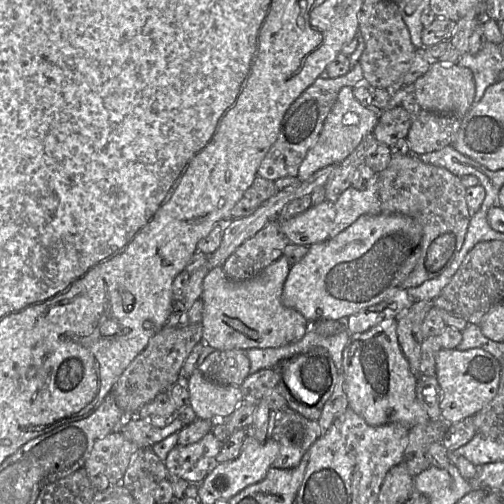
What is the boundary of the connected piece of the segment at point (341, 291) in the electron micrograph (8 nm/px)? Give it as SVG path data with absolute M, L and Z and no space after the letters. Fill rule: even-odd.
M386 213L362 215L336 236L308 247L306 255L290 267L282 303L297 310L310 323L345 321L401 287L418 262L421 239L422 228L411 217Z

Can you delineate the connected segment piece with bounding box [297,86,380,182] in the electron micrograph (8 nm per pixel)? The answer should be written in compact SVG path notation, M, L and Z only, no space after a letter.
M344 86L338 93L335 104L326 117L323 128L315 144L308 150L302 161L297 177L303 182L314 173L330 165L338 165L361 142L361 140L373 132L378 122L378 111L363 106L355 97L353 87Z

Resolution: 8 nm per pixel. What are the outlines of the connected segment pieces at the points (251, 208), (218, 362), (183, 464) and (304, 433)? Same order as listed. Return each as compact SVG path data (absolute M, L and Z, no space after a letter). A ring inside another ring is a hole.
M257 176L232 208L231 218L242 218L253 214L266 200L278 192L274 181Z
M242 349L215 350L198 369L203 376L217 384L240 387L250 375L250 360Z
M209 432L194 444L176 445L164 461L168 477L178 477L192 484L200 484L216 467L215 459L222 444Z
M290 409L276 413L276 424L271 438L279 443L280 451L272 467L294 469L321 437L321 429L317 421L308 420Z

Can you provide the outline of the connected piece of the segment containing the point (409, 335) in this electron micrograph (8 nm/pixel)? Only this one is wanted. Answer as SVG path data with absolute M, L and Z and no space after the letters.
M415 301L410 308L396 317L398 341L416 378L419 374L421 345L424 339L422 323L431 307L432 301Z

